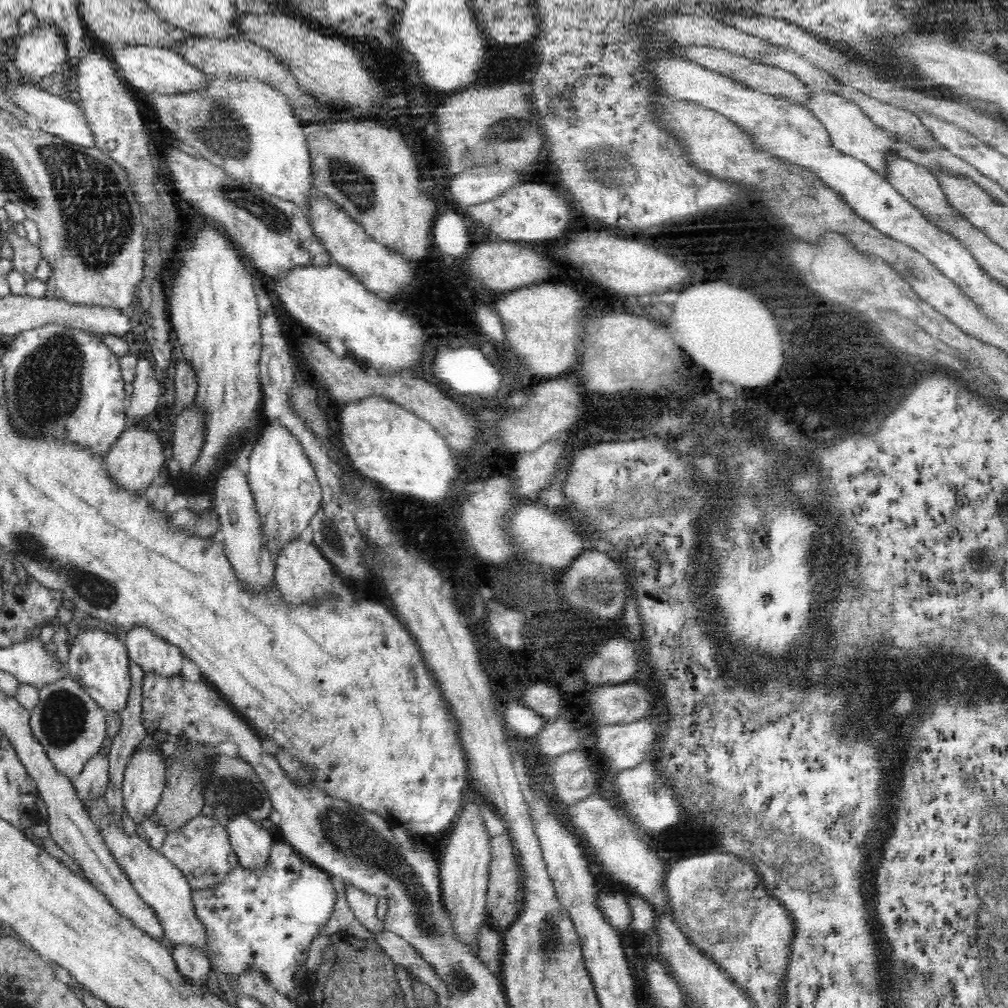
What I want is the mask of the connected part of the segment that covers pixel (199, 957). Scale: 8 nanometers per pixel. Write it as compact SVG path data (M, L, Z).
M177 944L173 945L172 952L180 973L198 985L206 983L207 975L211 971L211 962L202 949L194 945Z

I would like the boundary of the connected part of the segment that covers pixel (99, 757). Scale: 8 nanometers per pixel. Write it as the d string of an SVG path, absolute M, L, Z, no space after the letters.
M97 752L84 766L82 772L73 780L78 796L86 804L90 799L104 793L109 779L109 757Z

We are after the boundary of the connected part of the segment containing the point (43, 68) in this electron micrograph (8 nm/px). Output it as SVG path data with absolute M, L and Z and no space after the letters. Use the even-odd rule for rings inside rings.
M37 19L33 29L18 40L14 67L22 77L40 82L43 77L62 72L69 55L65 34L57 23Z

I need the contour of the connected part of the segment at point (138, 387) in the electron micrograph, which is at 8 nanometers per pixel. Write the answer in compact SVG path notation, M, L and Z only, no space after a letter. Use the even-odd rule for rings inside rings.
M139 356L135 377L133 378L133 394L130 405L125 408L128 424L143 422L143 418L154 412L160 400L160 386L154 364L148 357Z

